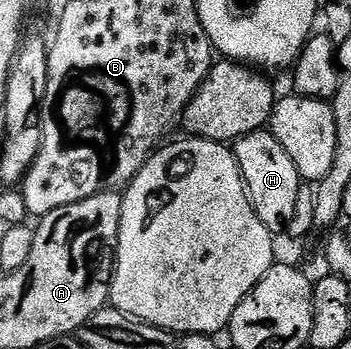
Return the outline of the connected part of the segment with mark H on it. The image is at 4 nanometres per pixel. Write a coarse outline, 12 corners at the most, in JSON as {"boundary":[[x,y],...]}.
{"boundary":[[269,130],[232,151],[256,218],[285,233],[304,183]]}

